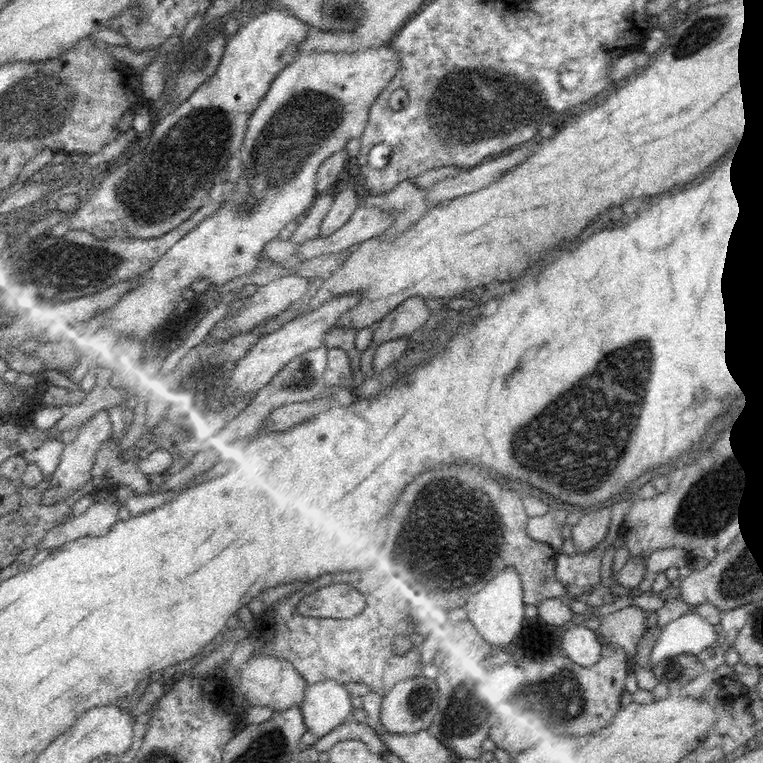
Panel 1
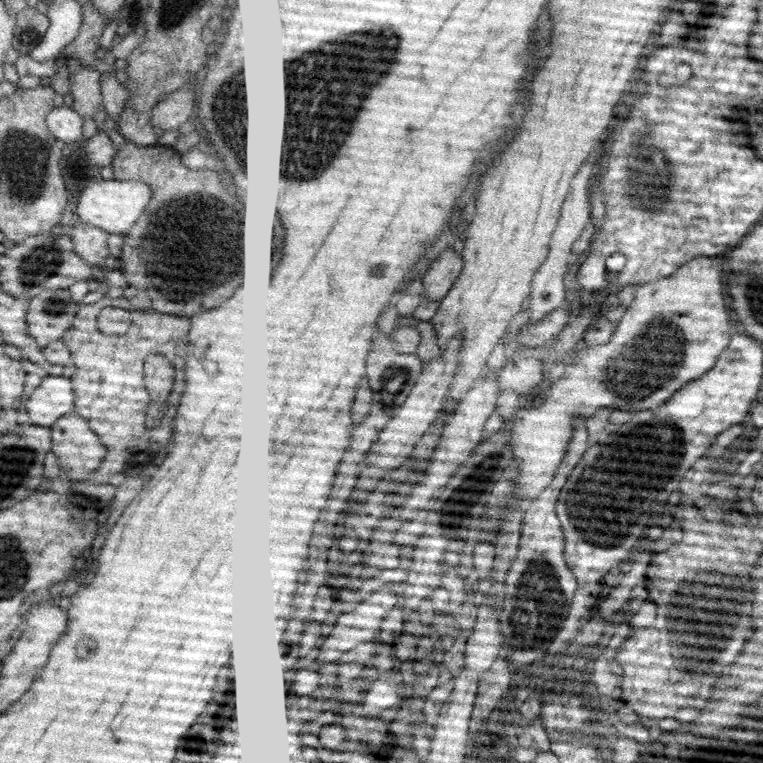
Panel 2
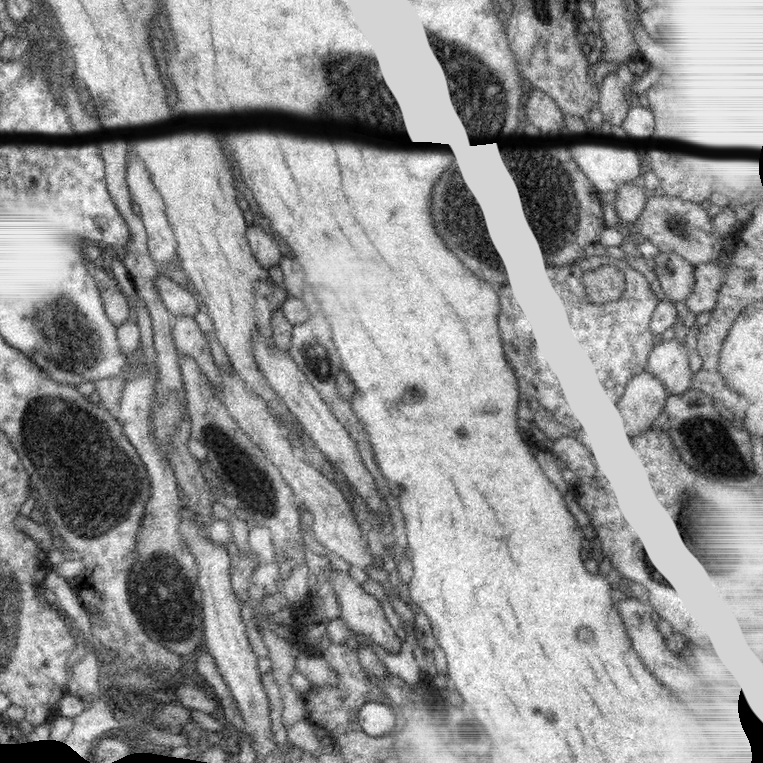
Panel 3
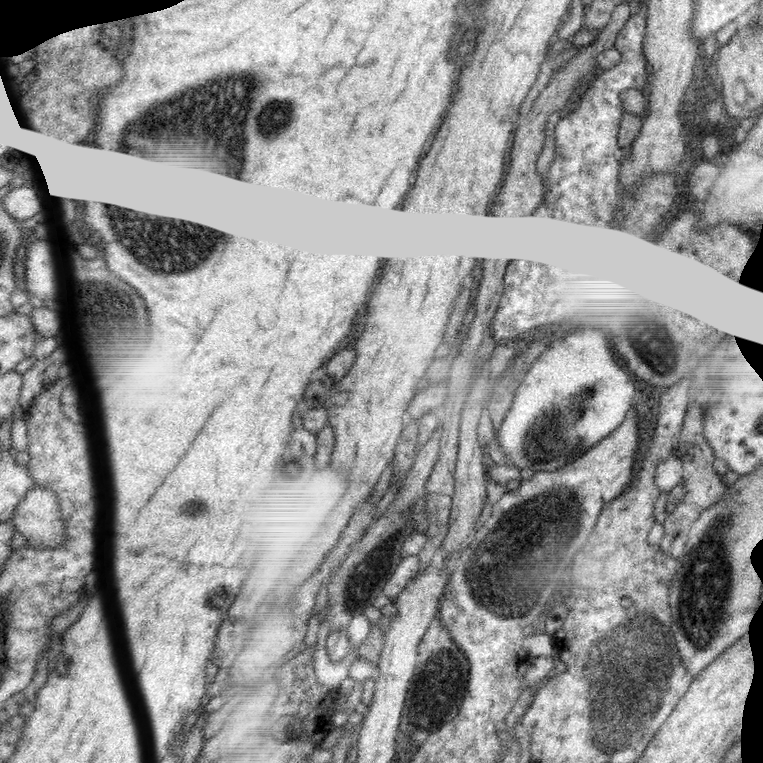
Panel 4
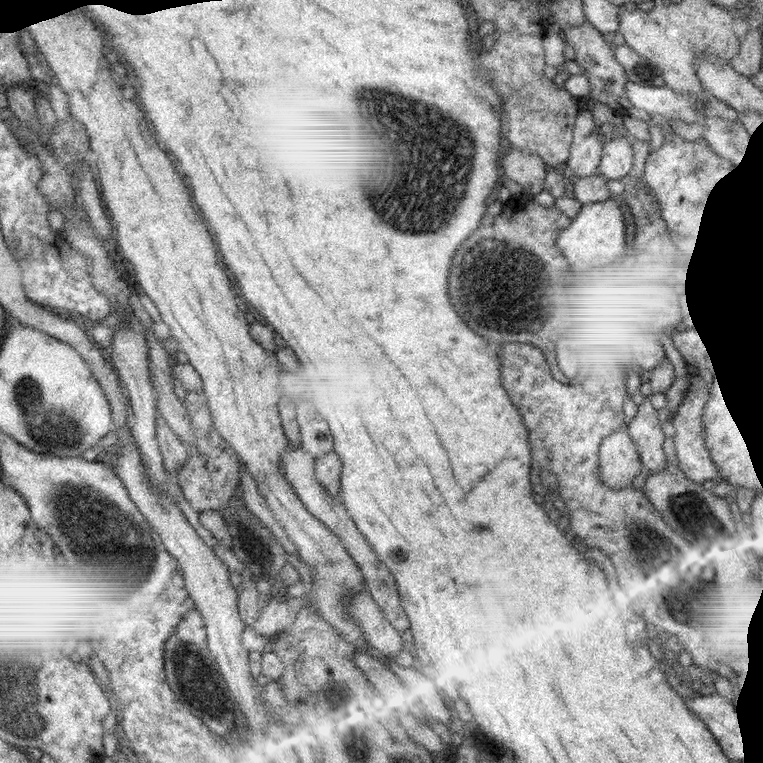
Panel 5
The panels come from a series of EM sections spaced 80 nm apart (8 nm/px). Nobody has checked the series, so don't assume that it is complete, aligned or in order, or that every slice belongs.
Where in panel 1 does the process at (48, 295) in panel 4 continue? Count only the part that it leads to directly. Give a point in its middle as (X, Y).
(496, 610)

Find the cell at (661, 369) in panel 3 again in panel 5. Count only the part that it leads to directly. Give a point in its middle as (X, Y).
(645, 429)

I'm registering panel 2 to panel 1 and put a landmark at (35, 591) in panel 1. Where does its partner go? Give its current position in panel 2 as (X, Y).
(192, 678)

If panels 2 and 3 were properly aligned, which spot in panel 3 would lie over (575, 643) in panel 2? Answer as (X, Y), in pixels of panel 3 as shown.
(118, 631)

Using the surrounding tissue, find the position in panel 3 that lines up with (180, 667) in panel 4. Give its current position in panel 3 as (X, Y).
(430, 557)

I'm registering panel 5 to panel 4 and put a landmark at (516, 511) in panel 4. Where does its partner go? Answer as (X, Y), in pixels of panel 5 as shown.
(103, 492)

